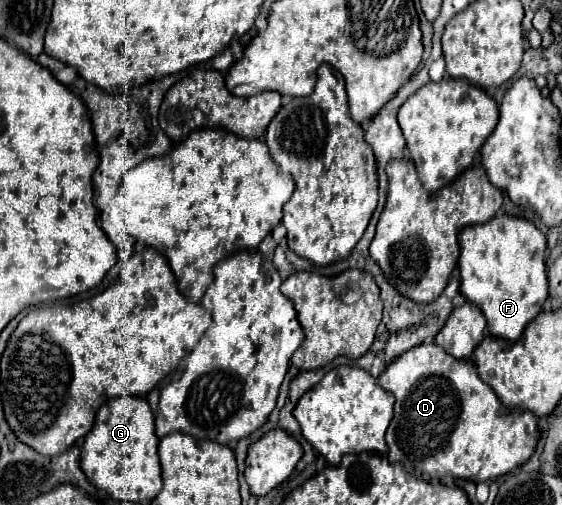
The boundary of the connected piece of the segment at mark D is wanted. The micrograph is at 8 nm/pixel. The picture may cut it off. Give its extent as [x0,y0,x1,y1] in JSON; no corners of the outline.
[378,344,536,482]

